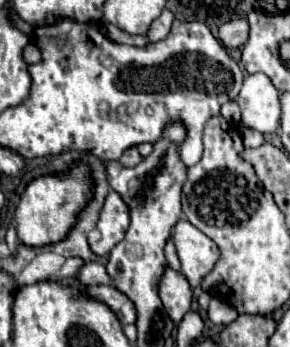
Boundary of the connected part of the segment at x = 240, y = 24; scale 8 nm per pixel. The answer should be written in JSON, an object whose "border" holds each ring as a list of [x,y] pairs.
{"border":[[[235,19],[219,27],[219,41],[225,49],[237,49],[247,41],[247,21]]]}

